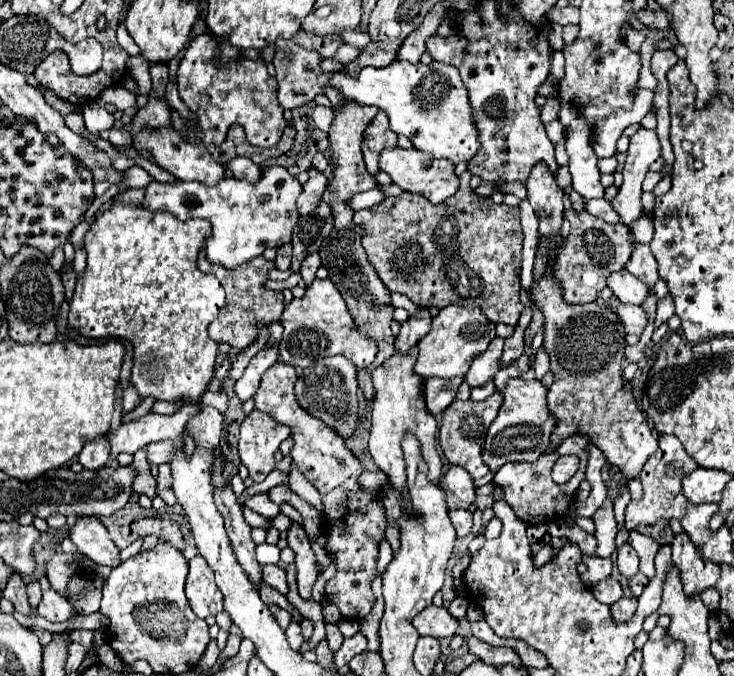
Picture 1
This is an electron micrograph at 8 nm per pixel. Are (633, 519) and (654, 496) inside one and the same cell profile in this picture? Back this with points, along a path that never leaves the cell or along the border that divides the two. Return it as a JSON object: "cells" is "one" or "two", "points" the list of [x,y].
{"cells":"one","points":[[654,507]]}

